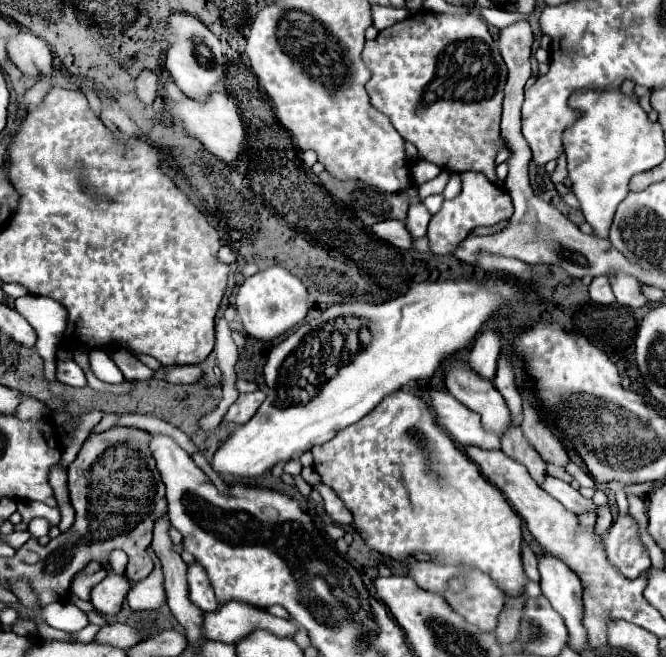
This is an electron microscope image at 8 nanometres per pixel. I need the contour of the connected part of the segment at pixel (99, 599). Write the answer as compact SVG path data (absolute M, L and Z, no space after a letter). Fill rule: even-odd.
M108 574L98 586L92 588L92 606L100 614L116 614L130 590L130 582L124 576Z

